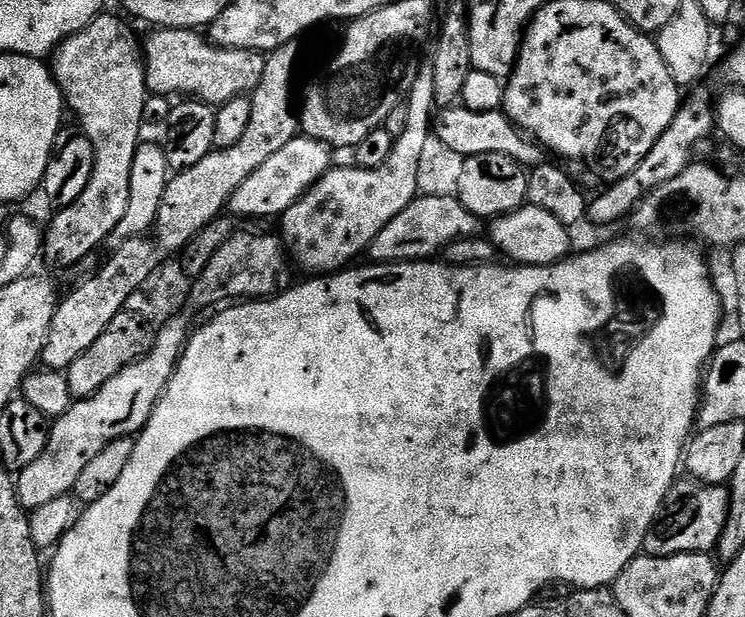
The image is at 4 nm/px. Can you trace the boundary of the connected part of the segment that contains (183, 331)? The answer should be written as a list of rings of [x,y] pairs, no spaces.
[[[243,230],[233,232],[230,242],[225,242],[214,253],[214,258],[210,258],[206,270],[191,281],[187,310],[180,311],[159,325],[152,349],[141,360],[110,378],[102,390],[90,398],[73,402],[66,414],[51,421],[46,450],[42,450],[42,454],[38,454],[38,458],[34,458],[34,462],[30,462],[30,466],[23,468],[16,476],[16,489],[22,506],[31,510],[46,506],[46,502],[54,502],[54,498],[69,495],[83,468],[93,460],[98,450],[118,438],[135,437],[147,426],[194,331],[190,311],[211,313],[233,302],[270,300],[288,291],[293,283],[292,272],[294,268],[288,249],[279,235]]]

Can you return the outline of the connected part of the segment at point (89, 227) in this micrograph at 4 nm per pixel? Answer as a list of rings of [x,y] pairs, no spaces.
[[[107,14],[98,15],[85,28],[78,30],[78,34],[63,40],[50,57],[52,76],[64,96],[67,111],[71,115],[73,112],[80,119],[79,131],[84,132],[94,146],[94,174],[90,174],[86,190],[78,194],[78,202],[59,209],[48,228],[46,224],[42,256],[56,268],[72,268],[75,264],[82,263],[99,244],[103,245],[107,241],[114,226],[122,222],[126,206],[130,206],[130,169],[134,167],[134,154],[142,143],[140,128],[144,124],[144,103],[150,93],[144,73],[145,61],[142,59],[141,45],[138,40],[136,44],[136,36],[127,24],[129,21],[124,20]]]

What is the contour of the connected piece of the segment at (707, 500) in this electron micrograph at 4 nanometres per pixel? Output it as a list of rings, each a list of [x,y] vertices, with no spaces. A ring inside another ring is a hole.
[[[691,478],[677,479],[666,494],[664,505],[646,534],[643,551],[649,556],[677,556],[687,552],[711,553],[719,545],[727,521],[727,487],[701,484]]]

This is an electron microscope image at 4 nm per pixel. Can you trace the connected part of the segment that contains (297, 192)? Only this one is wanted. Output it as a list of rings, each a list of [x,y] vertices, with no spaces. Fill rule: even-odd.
[[[297,134],[292,141],[271,155],[262,166],[250,174],[248,178],[235,190],[229,199],[227,211],[237,218],[243,216],[283,216],[294,202],[298,202],[327,174],[333,167],[333,153],[327,144],[312,140],[303,134]]]

